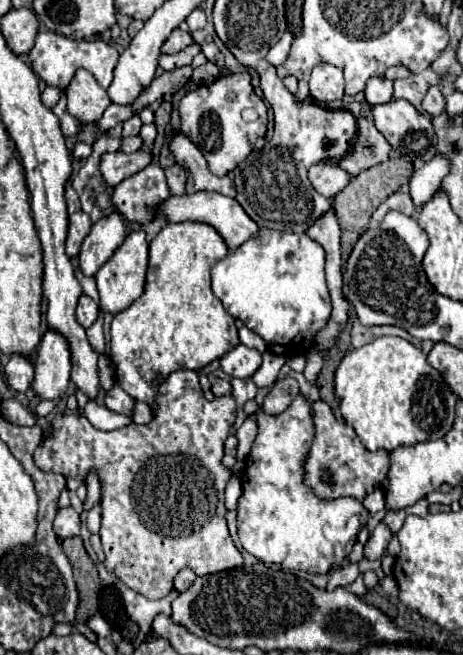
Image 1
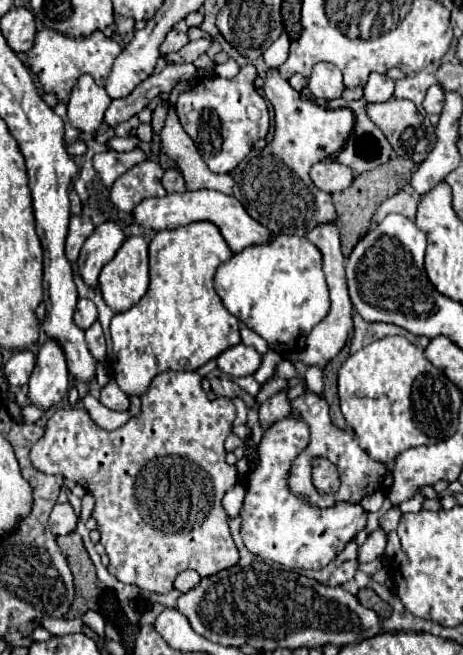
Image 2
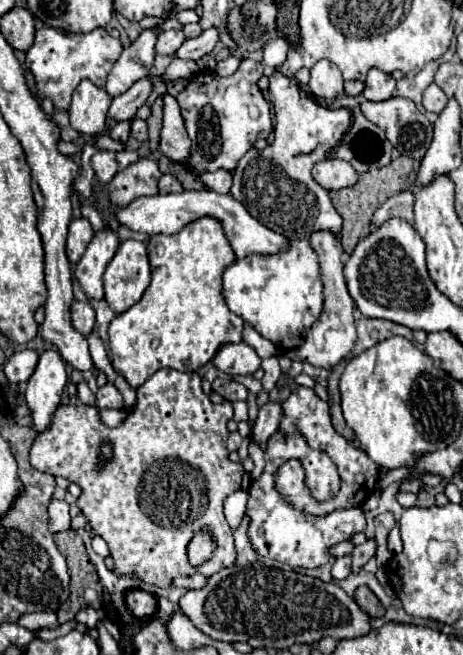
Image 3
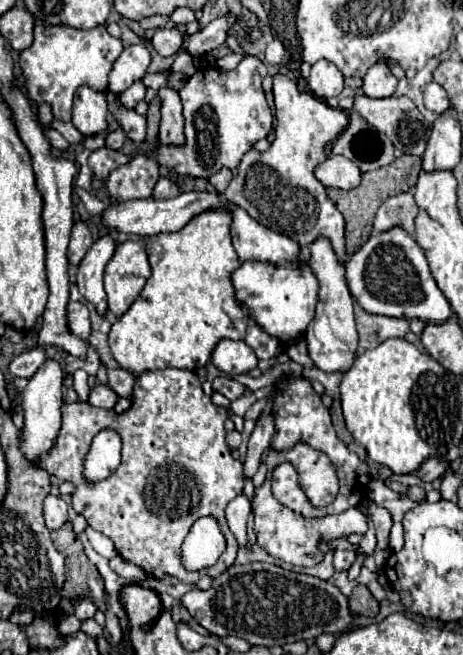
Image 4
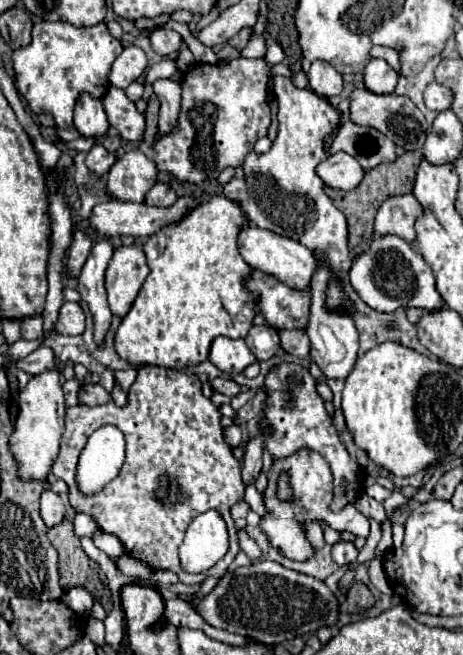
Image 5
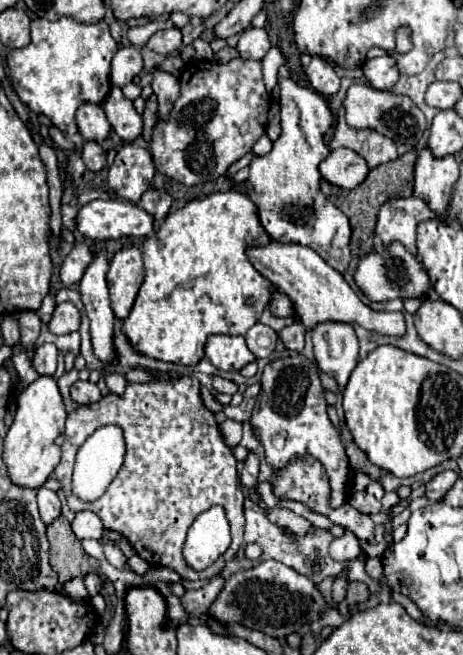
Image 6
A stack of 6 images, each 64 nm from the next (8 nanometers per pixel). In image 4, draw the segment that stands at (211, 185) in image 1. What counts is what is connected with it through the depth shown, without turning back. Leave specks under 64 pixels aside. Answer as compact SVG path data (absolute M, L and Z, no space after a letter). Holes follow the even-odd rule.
M164 86L158 90L158 96L162 100L160 144L184 144L184 118L178 92ZM222 168L218 174L214 174L214 176L210 178L210 182L214 184L214 188L216 188L218 192L224 192L224 188L230 184L230 180L232 180L232 172L230 172L228 168Z

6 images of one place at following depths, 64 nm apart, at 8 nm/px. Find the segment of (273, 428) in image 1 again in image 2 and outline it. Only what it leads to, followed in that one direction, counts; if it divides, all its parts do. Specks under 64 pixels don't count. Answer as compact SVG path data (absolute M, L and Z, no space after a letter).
M292 414L264 432L258 446L260 466L254 468L248 476L244 498L246 506L240 512L242 538L246 548L264 560L284 564L290 570L324 568L330 560L336 558L336 552L366 526L366 512L360 504L336 504L332 508L320 510L308 508L300 496L292 496L292 492L288 492L288 484L284 484L284 472L288 472L288 466L306 448L306 444L308 426Z

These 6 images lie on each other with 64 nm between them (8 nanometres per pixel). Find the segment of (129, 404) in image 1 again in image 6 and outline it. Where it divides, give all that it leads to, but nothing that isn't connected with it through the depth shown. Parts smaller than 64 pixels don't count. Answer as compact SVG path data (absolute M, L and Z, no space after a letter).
M76 380L72 386L70 386L70 396L76 404L92 404L96 400L100 400L100 390L96 384L92 382L82 382L82 380Z

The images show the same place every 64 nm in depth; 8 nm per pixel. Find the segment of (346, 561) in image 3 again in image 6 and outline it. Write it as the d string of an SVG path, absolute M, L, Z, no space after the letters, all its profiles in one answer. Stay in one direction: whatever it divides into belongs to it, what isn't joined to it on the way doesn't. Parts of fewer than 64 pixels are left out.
M346 530L344 536L334 538L334 542L330 544L330 556L334 560L352 560L360 554L360 540L356 538L354 532Z

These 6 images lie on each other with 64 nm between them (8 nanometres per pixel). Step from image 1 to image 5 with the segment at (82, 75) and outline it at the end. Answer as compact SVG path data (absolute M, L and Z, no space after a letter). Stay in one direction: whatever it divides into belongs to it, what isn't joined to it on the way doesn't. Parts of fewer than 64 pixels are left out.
M84 94L74 108L74 126L86 138L100 138L108 132L108 118L102 108L102 100L92 100Z

